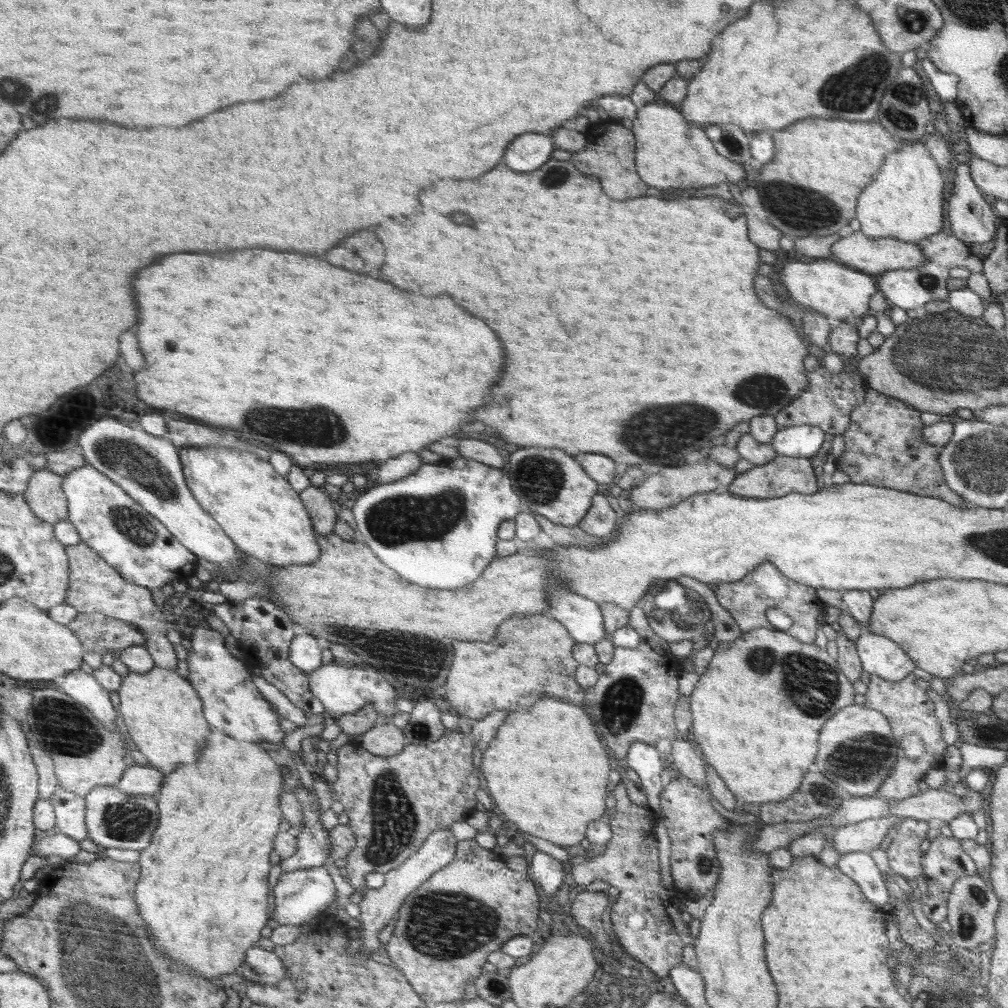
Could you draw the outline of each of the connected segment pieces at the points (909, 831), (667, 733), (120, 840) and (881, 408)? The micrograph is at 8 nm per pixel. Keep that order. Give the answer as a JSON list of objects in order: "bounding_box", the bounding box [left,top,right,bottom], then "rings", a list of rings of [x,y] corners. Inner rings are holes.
[{"bounding_box":[886,818,928,883],"rings":[[[905,818],[895,828],[895,836],[886,849],[891,872],[914,883],[923,872],[920,844],[927,838],[928,823],[925,820]]]},{"bounding_box":[585,640,678,761],"rings":[[[644,640],[634,648],[615,647],[610,664],[598,672],[598,682],[586,689],[585,705],[594,714],[596,732],[602,734],[617,759],[623,761],[637,742],[655,746],[662,738],[671,743],[677,739],[674,709],[678,702],[678,660],[671,652],[656,653]]]},{"bounding_box":[86,784,161,850],"rings":[[[118,784],[99,786],[86,797],[89,803],[87,822],[90,837],[101,848],[120,850],[146,850],[153,844],[155,834],[161,825],[161,806],[158,796],[128,794]]]},{"bounding_box":[836,389,966,507],"rings":[[[868,389],[864,403],[852,413],[849,428],[842,434],[846,450],[836,459],[836,468],[843,470],[854,484],[866,483],[907,493],[936,497],[954,506],[966,507],[965,499],[954,491],[947,483],[945,473],[940,464],[940,455],[943,448],[926,442],[924,437],[925,425],[920,418],[923,412],[916,407],[904,403],[898,398],[881,394],[876,390]]]}]

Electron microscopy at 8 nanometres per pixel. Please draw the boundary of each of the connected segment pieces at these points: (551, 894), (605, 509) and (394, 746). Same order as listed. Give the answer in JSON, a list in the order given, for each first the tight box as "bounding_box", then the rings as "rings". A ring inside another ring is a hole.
[{"bounding_box":[529,851,569,901],"rings":[[[536,851],[530,862],[529,878],[543,891],[545,901],[555,901],[560,886],[569,881],[568,864],[541,851]]]},{"bounding_box":[580,494,620,537],"rings":[[[604,494],[593,498],[593,506],[585,514],[585,519],[580,523],[583,532],[596,537],[608,537],[620,522],[618,514],[608,503]]]},{"bounding_box":[356,721,406,757],"rings":[[[380,721],[374,728],[358,735],[356,741],[379,757],[394,756],[406,745],[403,729],[389,721]]]}]

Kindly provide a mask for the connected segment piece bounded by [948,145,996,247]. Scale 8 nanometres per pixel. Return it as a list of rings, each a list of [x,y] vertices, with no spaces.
[[[967,145],[958,151],[958,154],[956,177],[953,179],[953,189],[951,190],[952,197],[948,200],[948,222],[950,222],[952,235],[961,239],[969,247],[970,244],[975,242],[983,243],[992,240],[996,226],[994,226],[994,214],[990,210],[990,204],[984,202],[984,192],[976,188],[977,183],[973,181],[970,174],[968,159],[975,154],[972,153],[972,150],[969,150]]]

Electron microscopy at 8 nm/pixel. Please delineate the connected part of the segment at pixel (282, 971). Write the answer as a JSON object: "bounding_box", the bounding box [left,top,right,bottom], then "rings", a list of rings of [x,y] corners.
{"bounding_box":[239,947,286,984],"rings":[[[255,947],[246,953],[239,973],[249,984],[278,984],[286,978],[286,967],[276,952]]]}

